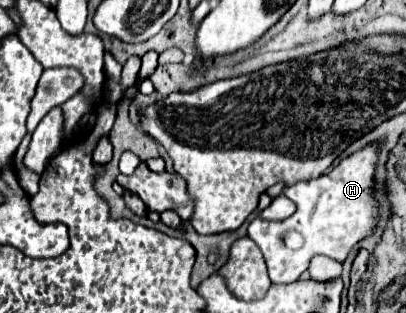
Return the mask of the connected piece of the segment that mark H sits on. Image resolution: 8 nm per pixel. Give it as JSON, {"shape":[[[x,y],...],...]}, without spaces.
{"shape":[[[374,141],[370,145],[366,145],[364,149],[354,151],[348,159],[342,159],[336,167],[332,167],[328,173],[320,175],[318,179],[310,179],[310,181],[302,181],[296,183],[292,187],[284,189],[284,195],[290,197],[290,201],[296,203],[296,213],[280,223],[274,221],[260,221],[260,217],[256,217],[250,227],[248,227],[248,237],[260,247],[260,251],[264,253],[264,261],[268,267],[268,275],[272,283],[292,283],[298,281],[298,277],[308,269],[310,259],[316,255],[326,255],[338,263],[344,263],[348,253],[352,251],[352,247],[370,237],[378,225],[380,213],[378,213],[378,199],[374,195],[376,191],[376,163],[378,163],[378,151],[380,145],[384,141]]]}

